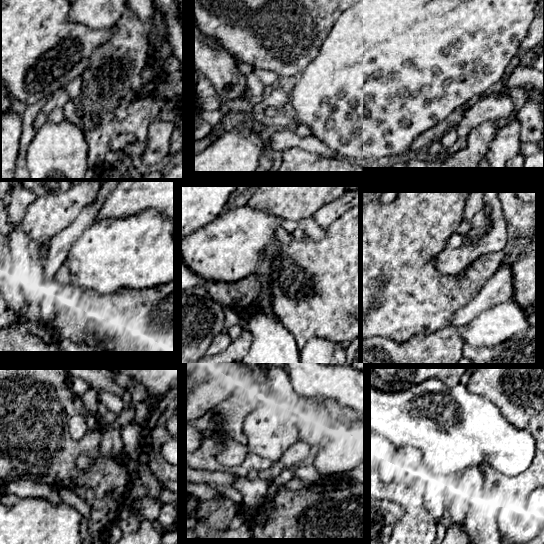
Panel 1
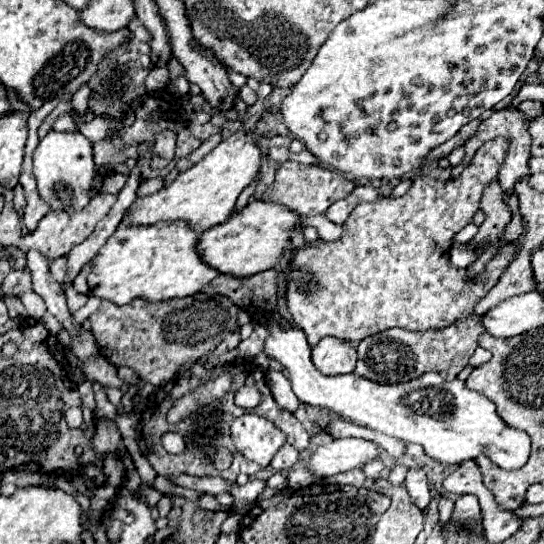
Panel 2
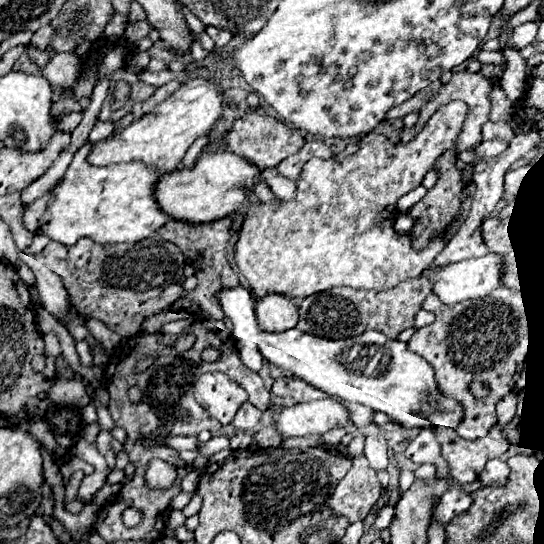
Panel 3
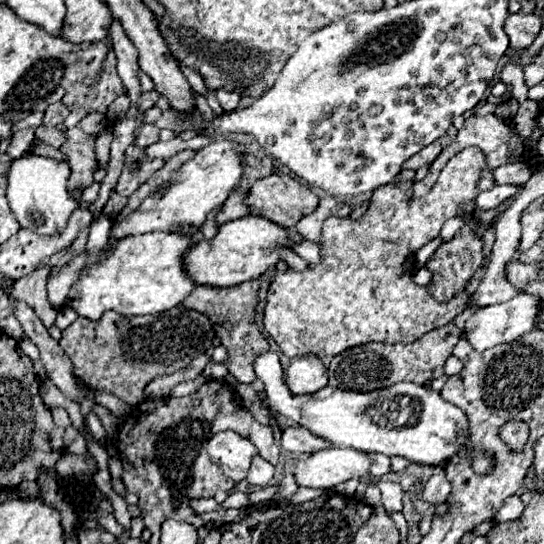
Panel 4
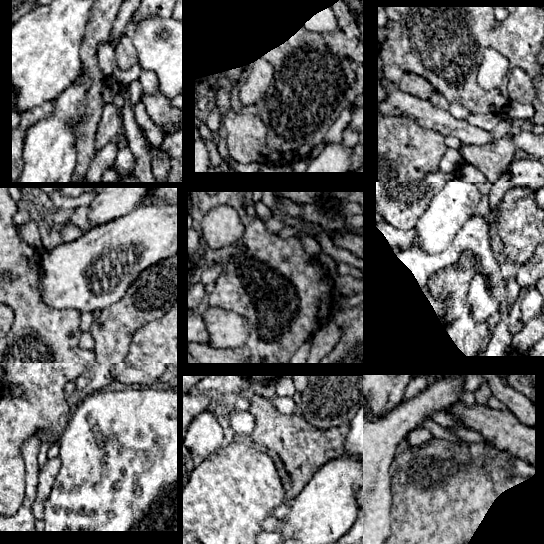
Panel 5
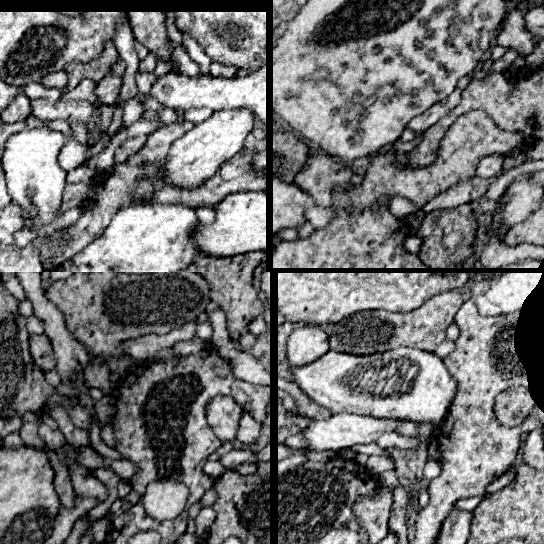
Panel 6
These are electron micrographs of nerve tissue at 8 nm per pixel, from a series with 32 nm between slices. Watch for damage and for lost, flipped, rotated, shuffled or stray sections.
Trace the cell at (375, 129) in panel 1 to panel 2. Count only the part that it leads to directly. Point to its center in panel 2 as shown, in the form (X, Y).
(396, 81)

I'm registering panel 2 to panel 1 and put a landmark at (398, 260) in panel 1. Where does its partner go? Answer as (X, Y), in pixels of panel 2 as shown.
(414, 251)

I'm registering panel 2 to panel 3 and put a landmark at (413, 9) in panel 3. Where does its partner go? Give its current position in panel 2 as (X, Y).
(452, 47)

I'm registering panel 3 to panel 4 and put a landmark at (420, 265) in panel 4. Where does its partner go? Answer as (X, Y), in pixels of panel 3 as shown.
(398, 214)

